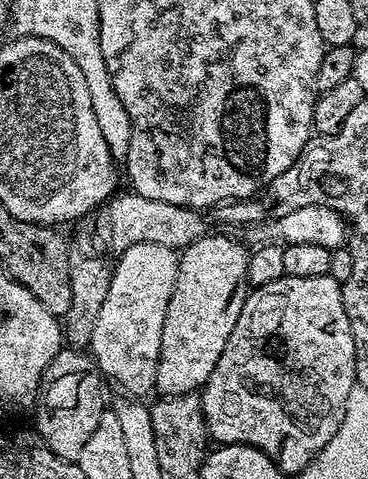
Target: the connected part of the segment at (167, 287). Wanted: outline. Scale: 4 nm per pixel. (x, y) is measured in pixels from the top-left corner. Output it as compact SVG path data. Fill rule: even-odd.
M134 244L121 254L119 265L114 265L111 273L109 294L105 294L105 306L97 317L97 327L89 345L95 351L95 360L100 373L112 376L121 387L135 398L143 398L147 391L155 388L157 362L161 354L161 330L165 326L165 310L169 298L175 292L175 279L179 269L179 256L176 249L156 244Z

